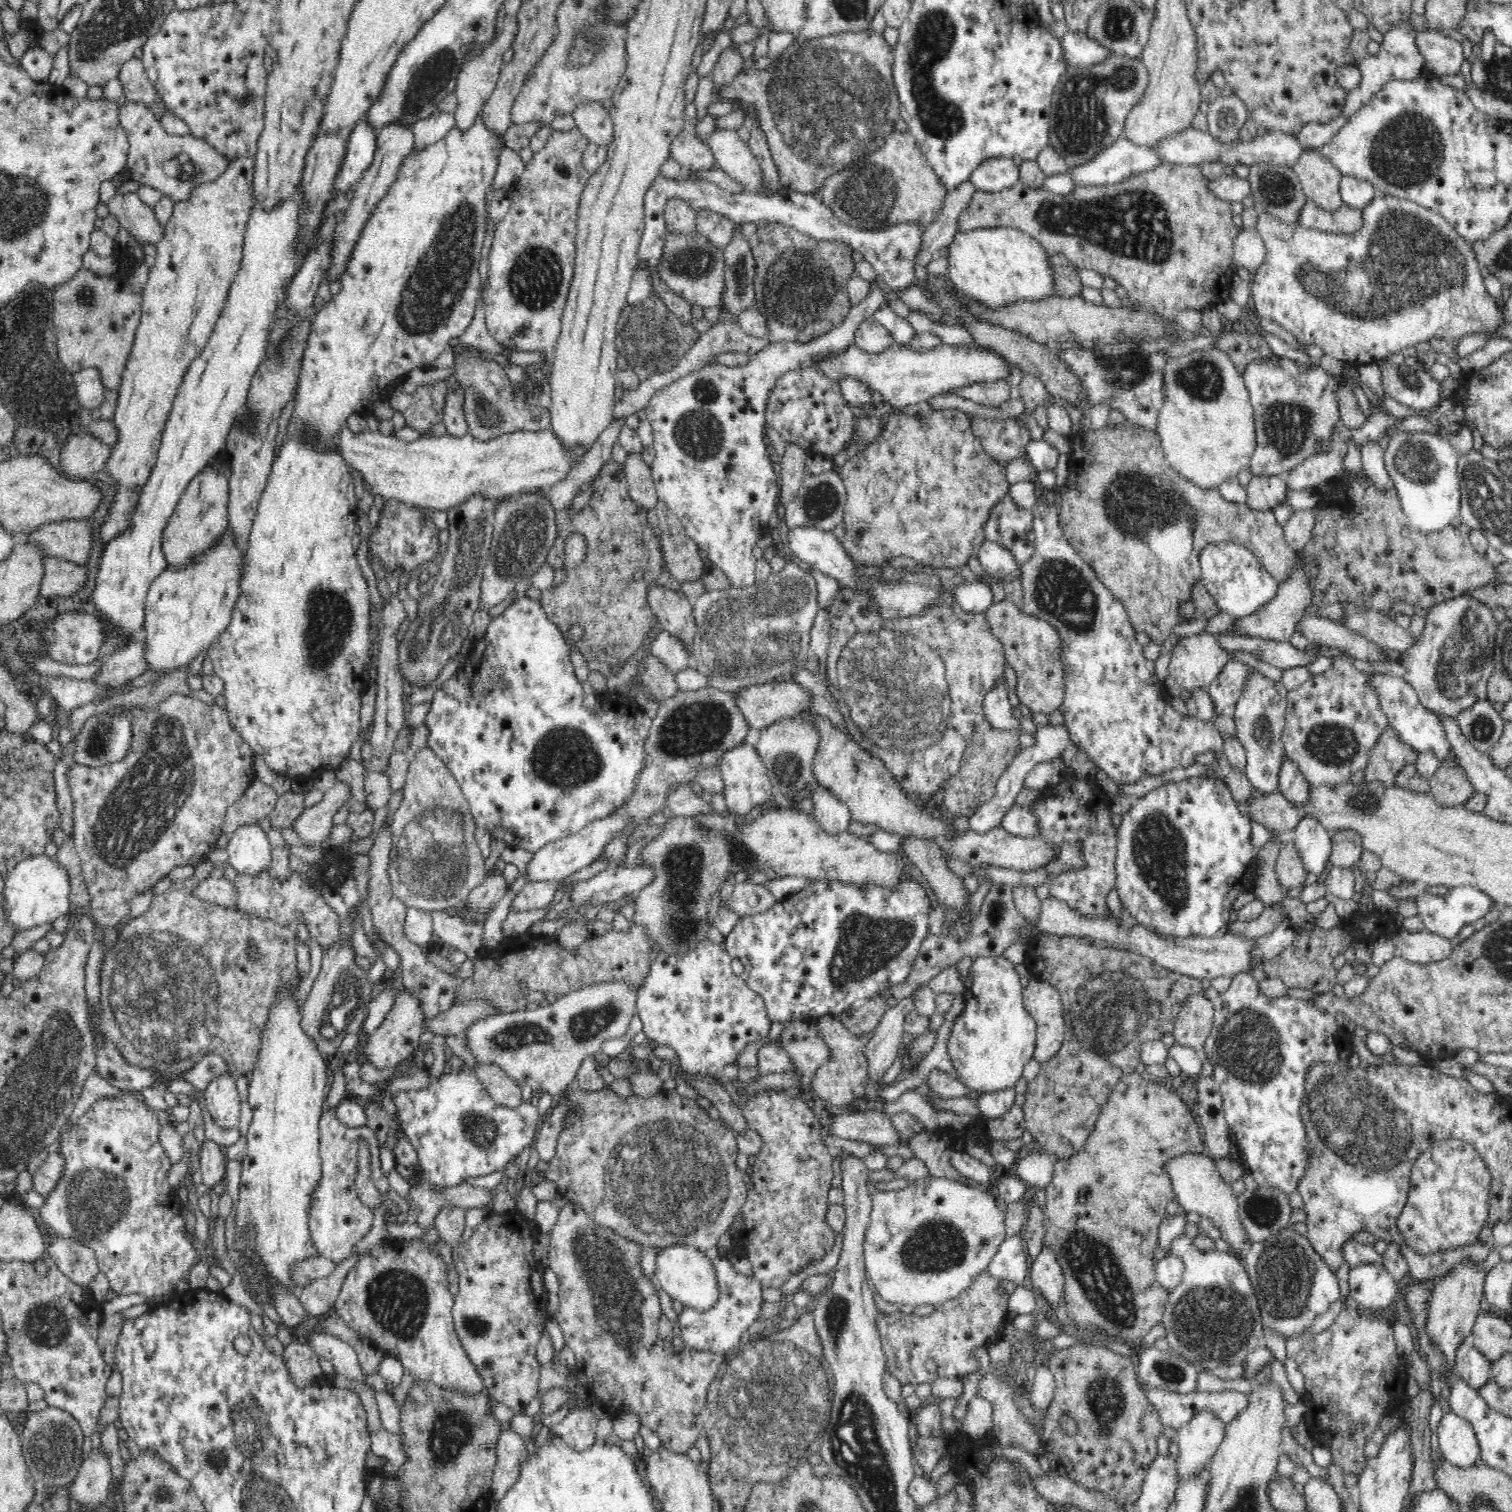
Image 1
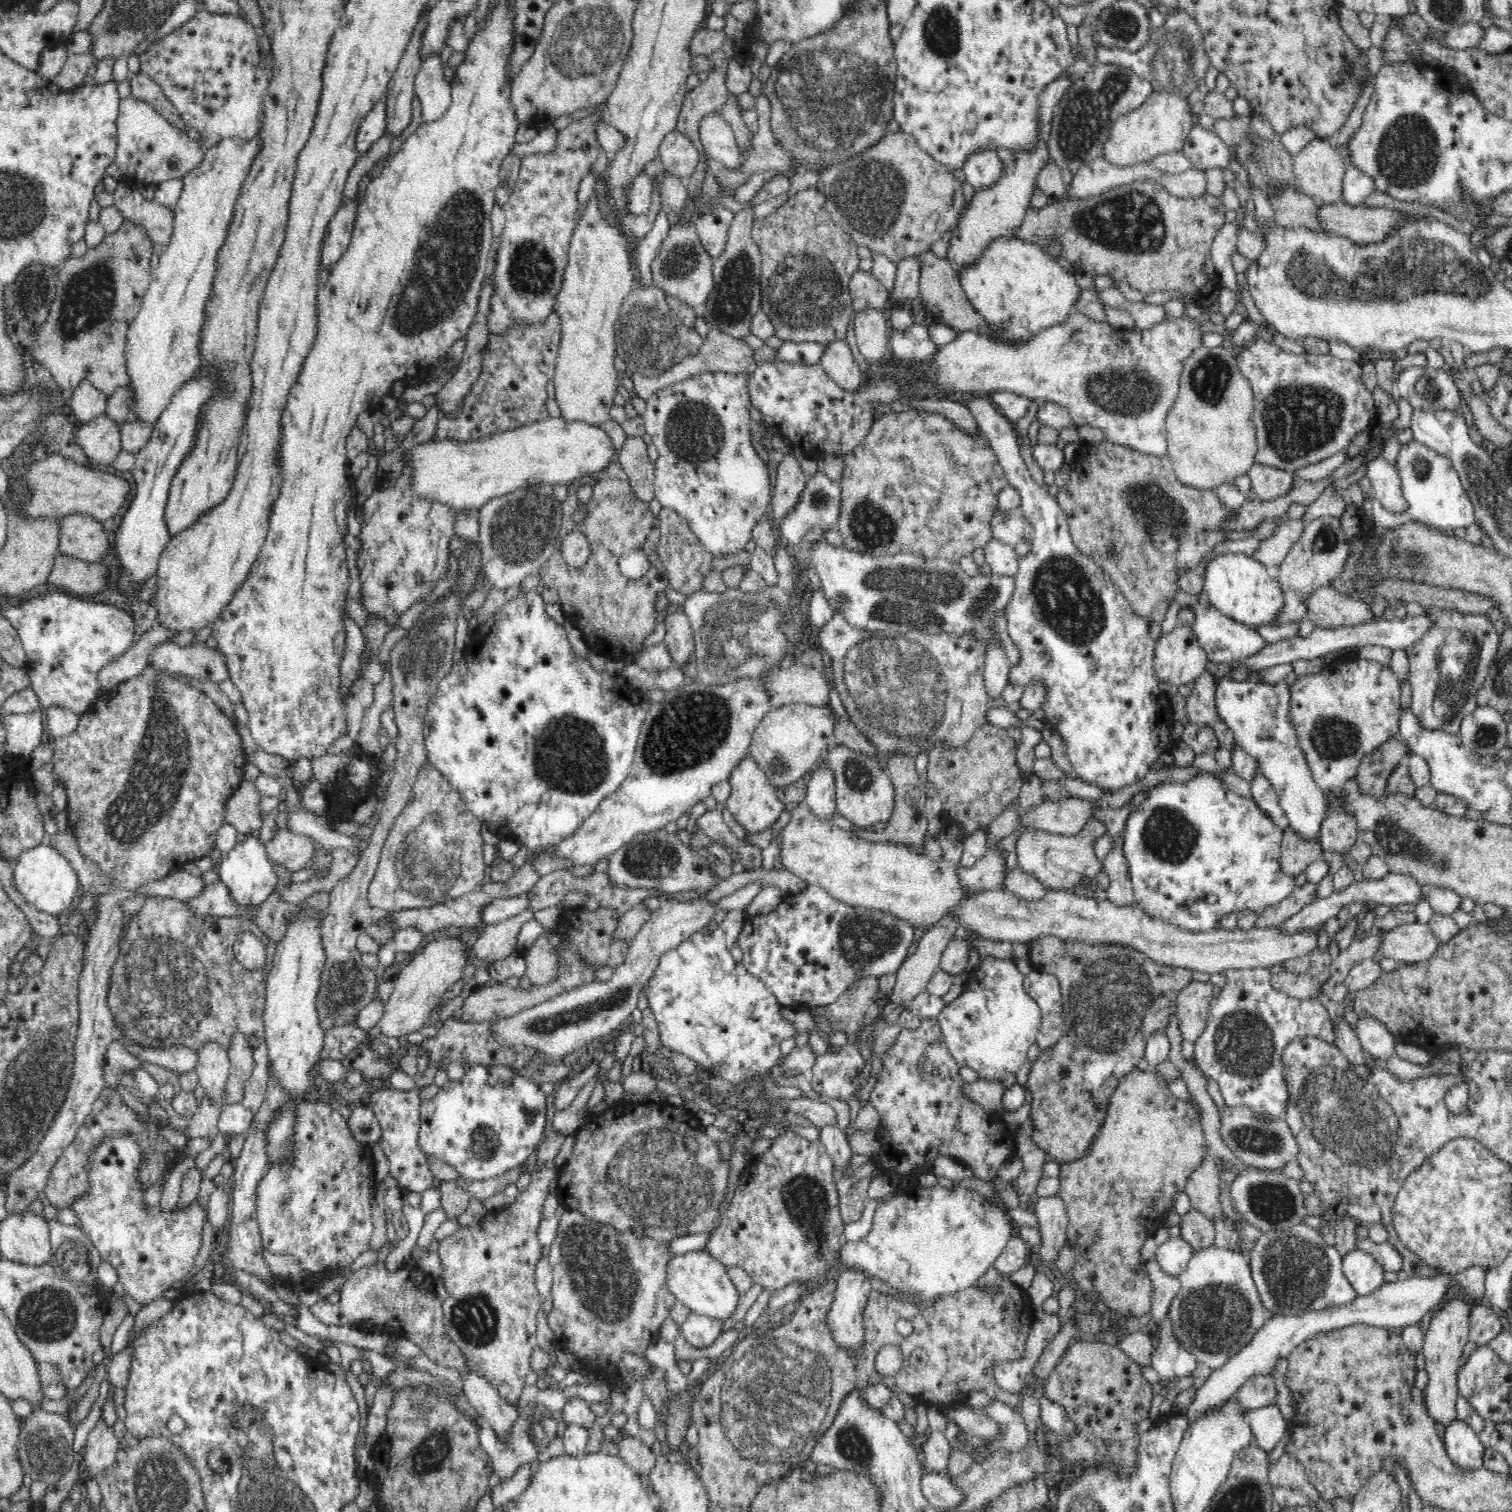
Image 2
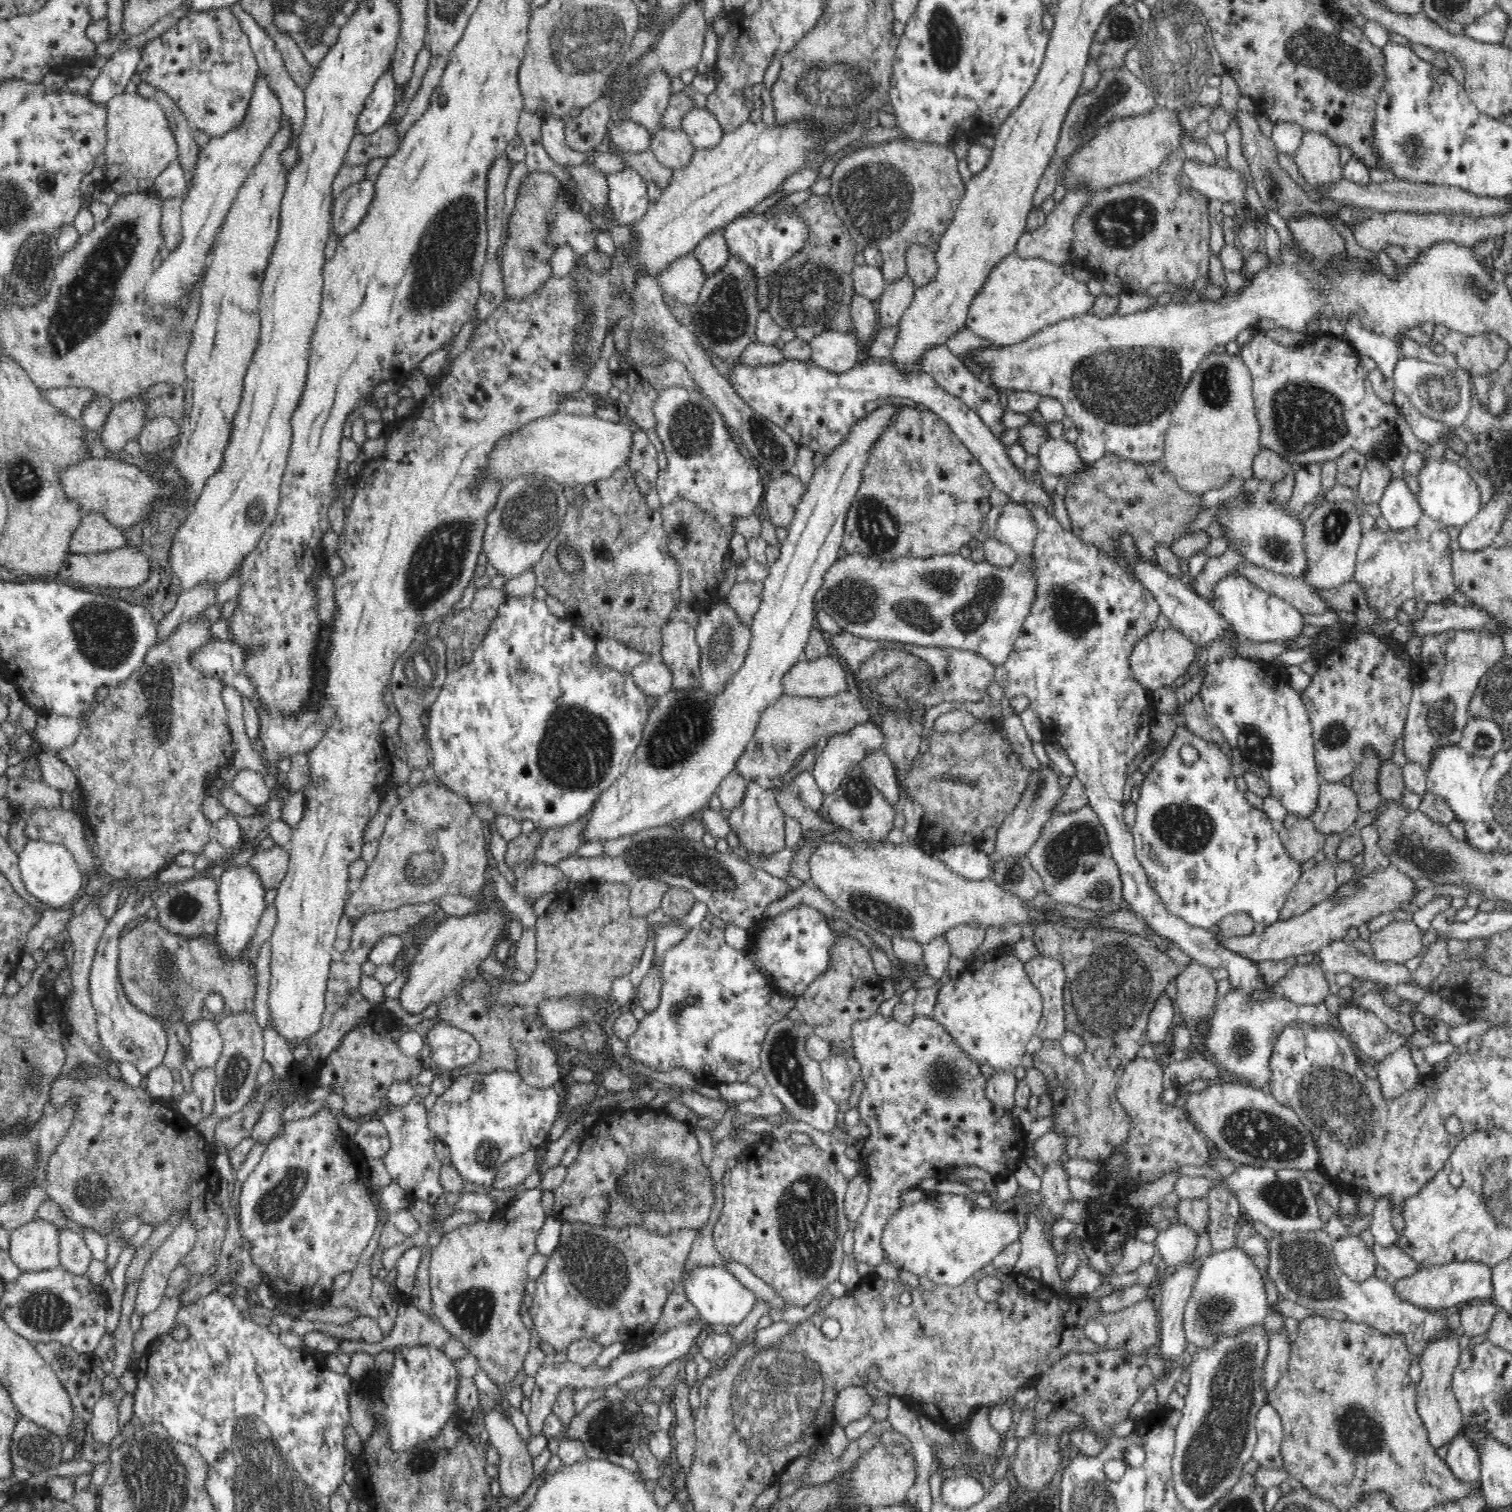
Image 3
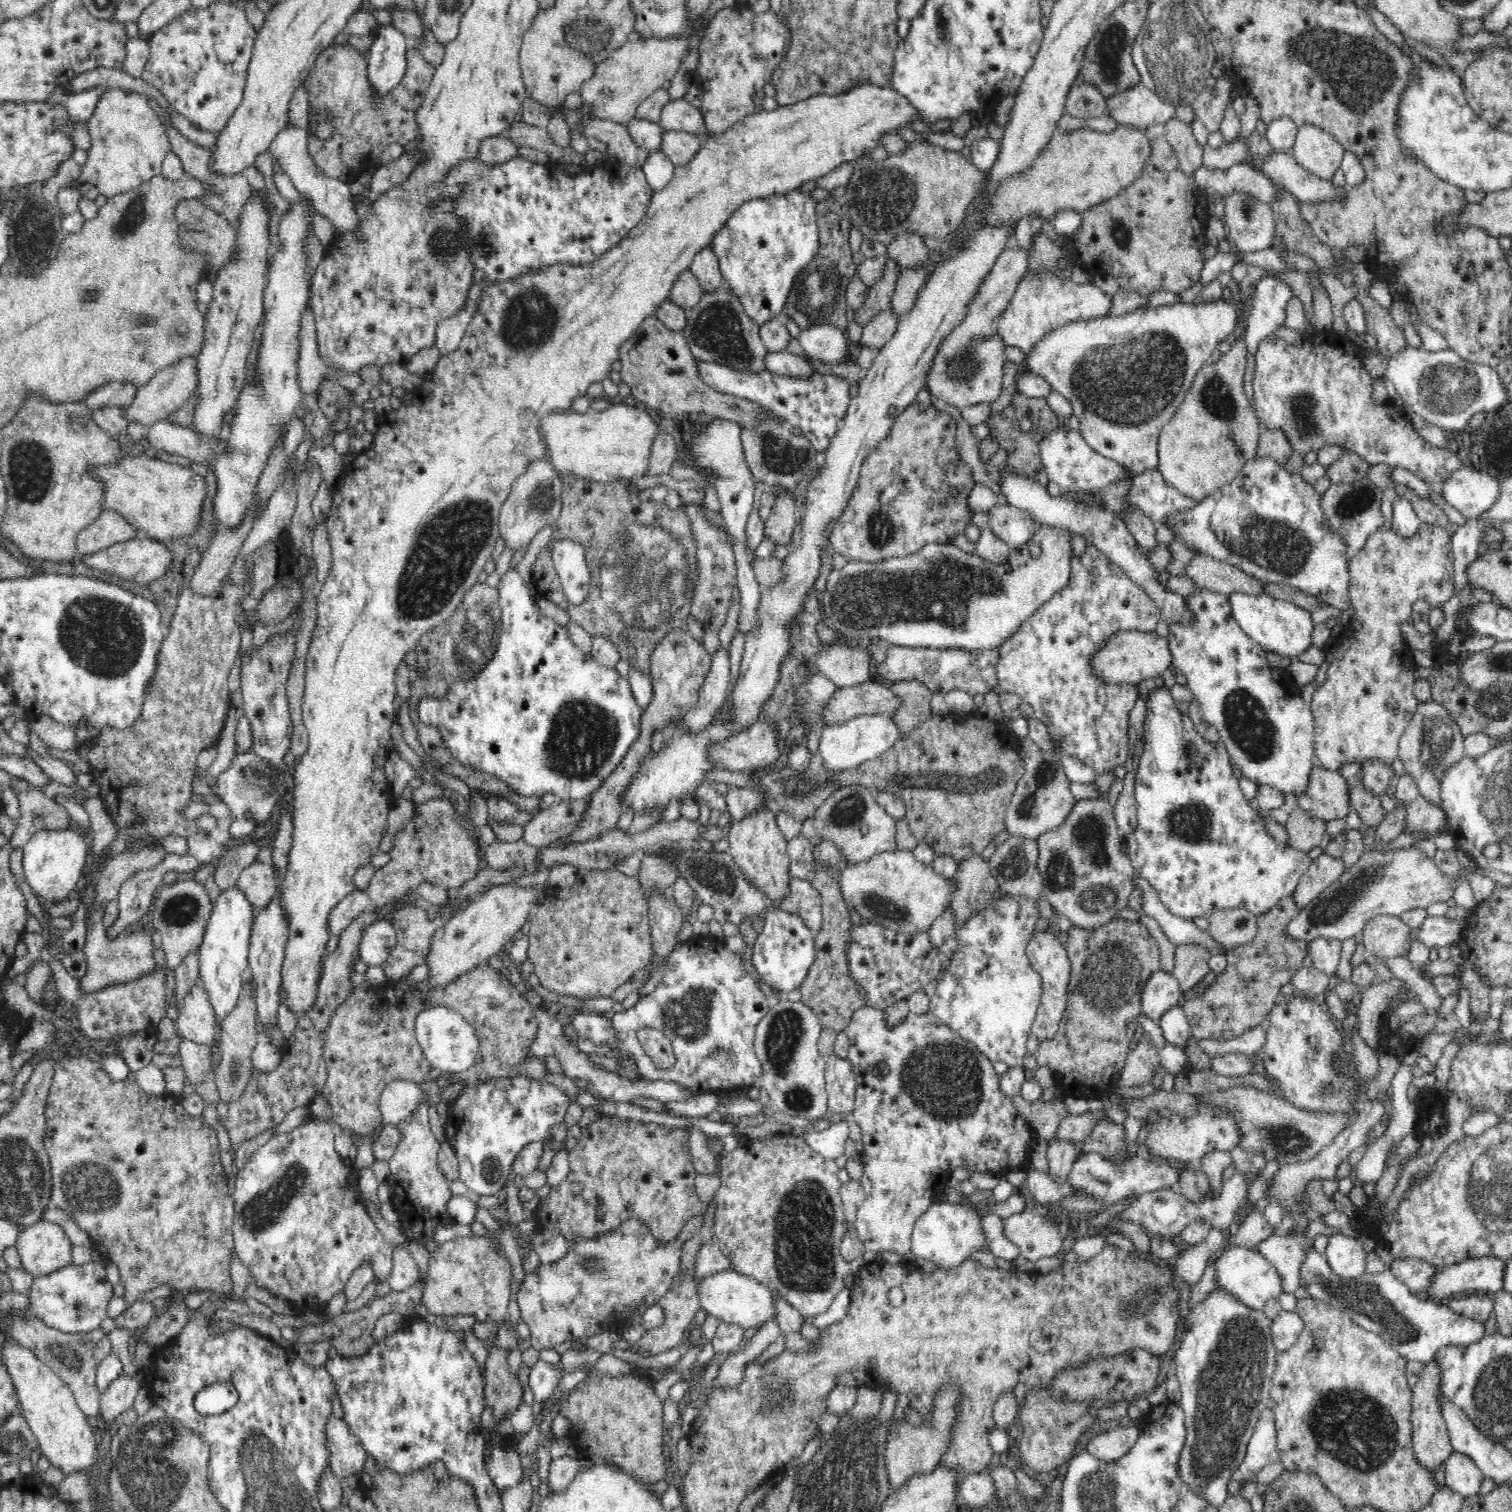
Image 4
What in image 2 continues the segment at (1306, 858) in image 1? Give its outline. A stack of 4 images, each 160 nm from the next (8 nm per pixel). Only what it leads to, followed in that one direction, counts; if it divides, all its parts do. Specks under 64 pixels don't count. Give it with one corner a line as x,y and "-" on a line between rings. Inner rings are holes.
1220,680
1215,688
1215,708
1218,716
1232,730
1235,742
1240,749
1245,749
1252,758
1260,763
1261,772
1272,783
1277,792
1279,805
1285,810
1289,826
1304,839
1320,843
1321,822
1327,814
1326,795
1314,781
1310,767
1298,746
1296,730
1288,721
1290,706
1290,690
1288,681
1276,686
1268,686
1262,682
1228,682
-
1272,734
1274,740
1264,740

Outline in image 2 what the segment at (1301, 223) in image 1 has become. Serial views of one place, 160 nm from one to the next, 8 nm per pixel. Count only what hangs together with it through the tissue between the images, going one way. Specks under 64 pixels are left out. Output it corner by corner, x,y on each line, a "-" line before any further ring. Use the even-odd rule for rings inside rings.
1319,204
1316,217
1324,232
1344,235
1355,242
1355,246
1378,244
1388,236
1398,222
1402,222
1402,214
1385,207
1352,206
1341,204

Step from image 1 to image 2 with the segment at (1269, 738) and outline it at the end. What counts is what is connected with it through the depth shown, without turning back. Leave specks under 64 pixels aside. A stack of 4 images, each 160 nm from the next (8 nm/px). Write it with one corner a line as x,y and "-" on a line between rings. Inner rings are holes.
1258,762
1256,774
1254,774
1254,778
1249,781
1249,784
1253,799
1257,802
1257,805
1261,809
1268,810
1268,812
1272,814
1273,821
1282,829
1282,832
1290,827
1285,810
1279,805
1277,792
1273,788
1272,783
1263,776
1260,763

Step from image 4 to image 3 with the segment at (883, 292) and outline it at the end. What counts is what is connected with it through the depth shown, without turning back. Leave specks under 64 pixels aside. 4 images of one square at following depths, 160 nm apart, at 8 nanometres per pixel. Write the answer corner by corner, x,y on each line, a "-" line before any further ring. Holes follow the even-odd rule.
906,137
902,139
892,138
885,143
874,144
851,152
840,160
833,169
834,172
836,172
836,192
830,192
830,196
832,196
832,205
834,205
836,215
842,219
842,222
846,225
849,234
856,243
864,244
864,246
879,247
880,253
882,253
884,257
884,268
882,268
881,272
884,274
884,281
886,281
886,284
892,284
892,282
902,280
903,277
907,275
905,252
908,246
924,245
930,248
932,244
939,242
945,233
945,230
948,228
948,225
951,224
965,192
962,178
960,177
960,173
958,173
958,158
954,155
952,148
922,143
921,141
916,141
915,139
909,139

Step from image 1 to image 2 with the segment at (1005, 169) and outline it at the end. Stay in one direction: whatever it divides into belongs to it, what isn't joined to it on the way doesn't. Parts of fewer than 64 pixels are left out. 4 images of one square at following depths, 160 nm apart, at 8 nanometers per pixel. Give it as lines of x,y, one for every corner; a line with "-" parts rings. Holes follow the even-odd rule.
981,150
971,154
962,168
965,180
973,188
995,185
1003,174
1003,164
997,151

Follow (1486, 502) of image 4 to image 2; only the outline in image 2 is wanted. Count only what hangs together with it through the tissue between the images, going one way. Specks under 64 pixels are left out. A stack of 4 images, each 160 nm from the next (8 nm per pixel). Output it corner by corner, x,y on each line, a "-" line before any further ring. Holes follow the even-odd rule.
1415,438
1402,444
1394,464
1401,481
1401,492
1407,503
1406,516
1430,529
1441,532
1467,528
1475,523
1475,508
1451,460
1438,454

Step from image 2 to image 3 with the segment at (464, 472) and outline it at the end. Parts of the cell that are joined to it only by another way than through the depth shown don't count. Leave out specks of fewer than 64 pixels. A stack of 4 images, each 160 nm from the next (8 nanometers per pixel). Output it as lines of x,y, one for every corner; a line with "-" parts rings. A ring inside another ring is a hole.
566,412
542,417
522,426
516,433
500,438
496,442
495,450
488,454
488,466
477,475
473,490
480,490
480,486
488,482
500,482
501,487
518,478
532,478
532,475
541,475
553,478
561,487
575,487
576,485
595,484
597,481
611,478
615,470
619,470
628,462
632,447
632,432
626,424
612,424
610,421
592,416
568,415

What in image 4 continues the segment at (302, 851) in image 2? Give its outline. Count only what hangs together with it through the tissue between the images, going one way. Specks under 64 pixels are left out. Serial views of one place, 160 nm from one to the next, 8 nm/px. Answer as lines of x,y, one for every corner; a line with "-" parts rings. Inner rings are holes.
256,860
247,866
238,877
237,887
243,890
245,896
254,906
265,907
278,891
278,872
273,862

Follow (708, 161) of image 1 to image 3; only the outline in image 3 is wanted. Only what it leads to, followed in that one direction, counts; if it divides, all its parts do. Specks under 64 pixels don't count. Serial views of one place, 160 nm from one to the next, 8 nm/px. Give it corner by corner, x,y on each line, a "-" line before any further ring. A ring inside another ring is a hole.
662,129
651,138
651,150
658,162
673,171
688,166
695,147
690,138
680,130

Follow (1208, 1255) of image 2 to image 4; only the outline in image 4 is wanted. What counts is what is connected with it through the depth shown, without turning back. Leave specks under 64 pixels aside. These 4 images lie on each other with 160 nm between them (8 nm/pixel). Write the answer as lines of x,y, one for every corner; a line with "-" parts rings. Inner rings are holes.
1236,1245
1225,1246
1212,1261
1215,1265
1216,1290
1224,1290
1226,1293
1232,1294
1232,1297
1252,1309
1263,1309
1268,1299
1278,1298
1282,1293
1280,1274
1276,1270
1276,1266
1264,1258
1258,1250

